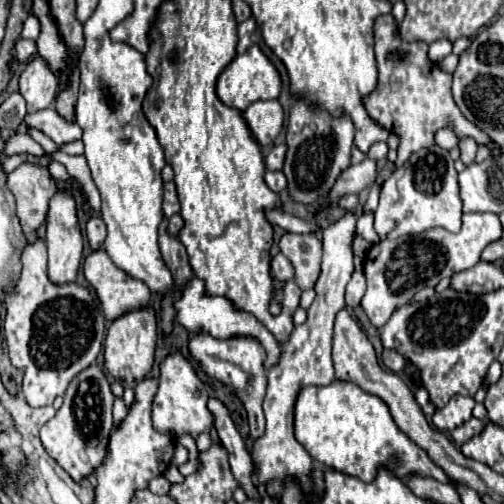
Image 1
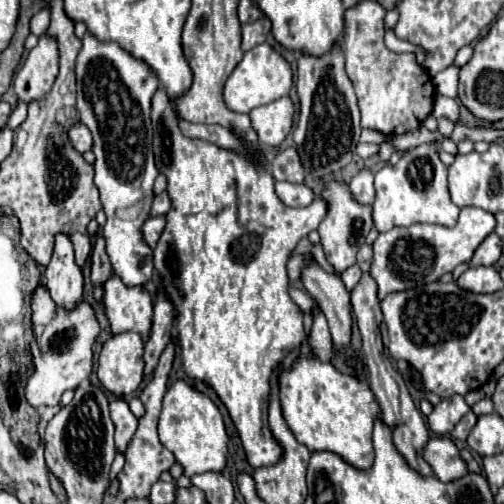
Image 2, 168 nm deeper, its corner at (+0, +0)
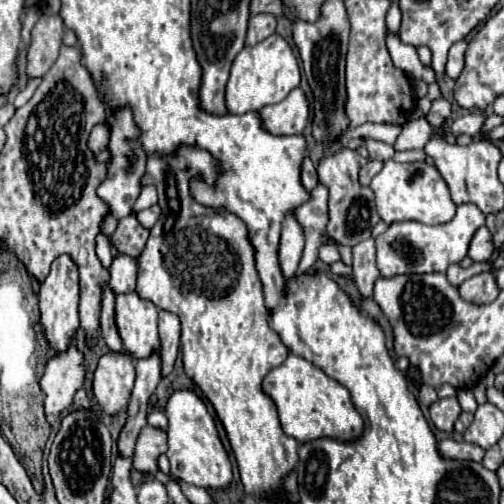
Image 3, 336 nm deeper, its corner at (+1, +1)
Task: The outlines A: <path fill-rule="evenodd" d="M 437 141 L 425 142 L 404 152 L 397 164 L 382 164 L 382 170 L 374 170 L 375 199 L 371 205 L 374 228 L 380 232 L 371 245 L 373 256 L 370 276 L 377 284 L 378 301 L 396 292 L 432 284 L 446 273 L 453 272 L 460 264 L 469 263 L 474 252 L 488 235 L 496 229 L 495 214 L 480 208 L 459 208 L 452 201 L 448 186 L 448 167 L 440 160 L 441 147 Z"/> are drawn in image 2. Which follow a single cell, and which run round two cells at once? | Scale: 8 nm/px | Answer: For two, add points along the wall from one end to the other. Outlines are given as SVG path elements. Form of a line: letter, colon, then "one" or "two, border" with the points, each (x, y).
A: two, border (461, 208), (452, 227), (434, 223), (413, 223), (407, 227), (392, 227), (380, 233)

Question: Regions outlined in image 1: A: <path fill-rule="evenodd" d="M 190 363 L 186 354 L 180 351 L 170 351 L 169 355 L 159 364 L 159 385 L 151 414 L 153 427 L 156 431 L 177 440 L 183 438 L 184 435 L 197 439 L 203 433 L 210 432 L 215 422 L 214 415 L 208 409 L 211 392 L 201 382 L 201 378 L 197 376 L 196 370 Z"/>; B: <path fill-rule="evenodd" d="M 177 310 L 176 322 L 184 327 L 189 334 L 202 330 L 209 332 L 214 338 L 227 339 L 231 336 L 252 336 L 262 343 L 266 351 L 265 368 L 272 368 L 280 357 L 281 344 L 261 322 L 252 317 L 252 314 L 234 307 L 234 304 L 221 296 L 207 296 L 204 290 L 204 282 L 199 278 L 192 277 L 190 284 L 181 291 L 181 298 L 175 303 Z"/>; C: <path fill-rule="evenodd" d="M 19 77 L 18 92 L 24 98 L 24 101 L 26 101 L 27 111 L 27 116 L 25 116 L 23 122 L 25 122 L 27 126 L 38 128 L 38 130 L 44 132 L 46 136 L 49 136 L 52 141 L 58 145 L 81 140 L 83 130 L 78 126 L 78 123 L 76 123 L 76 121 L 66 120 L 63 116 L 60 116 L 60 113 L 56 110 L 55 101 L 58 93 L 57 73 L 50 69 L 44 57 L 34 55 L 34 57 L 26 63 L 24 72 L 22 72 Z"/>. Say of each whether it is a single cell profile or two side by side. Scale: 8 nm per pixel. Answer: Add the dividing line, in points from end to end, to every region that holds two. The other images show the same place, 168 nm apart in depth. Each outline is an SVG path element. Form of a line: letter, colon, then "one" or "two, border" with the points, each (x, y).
A: one
B: one
C: two, border (54, 105), (40, 109), (27, 114)

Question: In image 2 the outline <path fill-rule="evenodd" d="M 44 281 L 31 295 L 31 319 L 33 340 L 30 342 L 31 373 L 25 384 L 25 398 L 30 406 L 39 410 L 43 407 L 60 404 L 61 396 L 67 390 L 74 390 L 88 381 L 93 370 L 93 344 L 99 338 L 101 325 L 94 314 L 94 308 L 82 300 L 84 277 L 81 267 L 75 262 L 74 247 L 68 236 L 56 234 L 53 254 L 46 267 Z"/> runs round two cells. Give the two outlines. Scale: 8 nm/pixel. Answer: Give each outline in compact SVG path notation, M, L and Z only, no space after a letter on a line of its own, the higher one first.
M56 234L53 254L46 267L44 283L57 306L70 310L82 299L84 277L75 262L74 247L68 236Z
M44 282L31 295L31 319L33 340L30 342L31 373L25 384L25 398L30 406L39 410L60 404L61 396L67 390L74 390L88 381L93 370L93 344L99 338L101 325L94 314L94 308L80 299L70 310L57 306L50 297Z

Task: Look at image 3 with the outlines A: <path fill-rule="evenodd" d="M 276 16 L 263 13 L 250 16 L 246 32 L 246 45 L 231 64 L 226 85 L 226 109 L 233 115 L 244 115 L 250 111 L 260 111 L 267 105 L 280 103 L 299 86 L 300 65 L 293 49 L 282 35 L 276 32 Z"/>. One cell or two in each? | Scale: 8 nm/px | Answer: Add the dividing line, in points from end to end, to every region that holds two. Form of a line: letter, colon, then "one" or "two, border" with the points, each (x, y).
A: two, border (274, 33), (269, 34), (252, 45), (246, 45)

